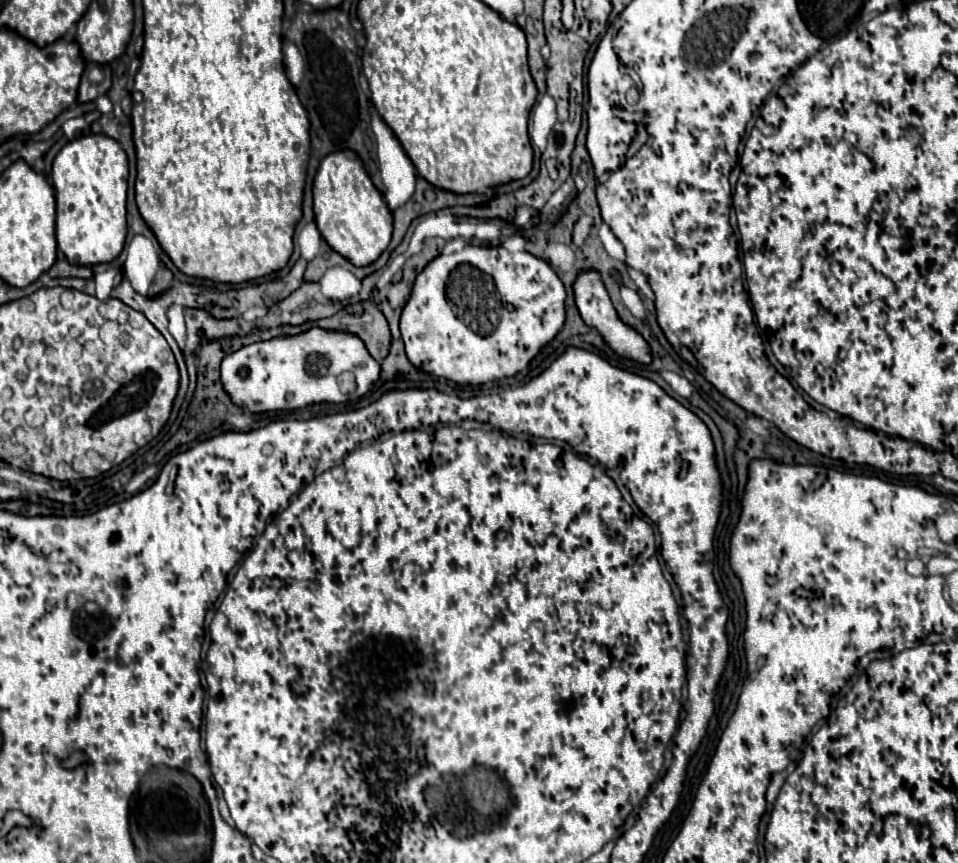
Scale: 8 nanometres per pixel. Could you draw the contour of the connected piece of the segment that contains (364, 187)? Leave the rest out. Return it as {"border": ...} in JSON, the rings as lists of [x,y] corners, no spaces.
{"border":[[[350,152],[328,154],[314,178],[316,226],[328,246],[354,266],[368,266],[386,250],[392,234],[392,214],[382,194],[374,188],[360,158]]]}

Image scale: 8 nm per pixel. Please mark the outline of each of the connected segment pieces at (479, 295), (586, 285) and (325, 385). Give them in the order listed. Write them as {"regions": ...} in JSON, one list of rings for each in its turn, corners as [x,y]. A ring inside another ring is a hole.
{"regions":[[[[464,246],[462,252],[436,256],[416,276],[412,296],[400,318],[404,348],[412,366],[428,374],[464,386],[490,384],[524,370],[562,330],[564,302],[564,284],[548,262],[528,252],[508,252],[502,246]],[[456,268],[456,308],[466,310],[466,322],[452,312],[446,298],[446,282]]],[[[594,270],[582,272],[582,274],[576,278],[576,282],[574,282],[574,298],[576,298],[576,306],[578,306],[580,314],[582,314],[582,320],[584,320],[590,328],[594,328],[594,330],[602,336],[602,340],[604,340],[618,356],[636,360],[636,362],[640,362],[640,364],[650,364],[650,362],[652,362],[652,348],[650,348],[650,344],[648,344],[632,326],[624,324],[624,322],[618,318],[618,314],[616,314],[616,310],[614,310],[614,306],[612,306],[612,302],[610,302],[610,296],[608,296],[608,292],[606,292],[606,288],[604,288],[604,284],[602,284],[598,272],[594,272]]],[[[312,328],[298,336],[256,342],[228,354],[220,365],[220,380],[236,406],[250,412],[274,412],[296,410],[320,402],[346,402],[348,396],[340,392],[336,382],[336,376],[346,370],[356,376],[358,396],[372,390],[380,378],[380,364],[368,354],[358,336],[342,330]]]]}

